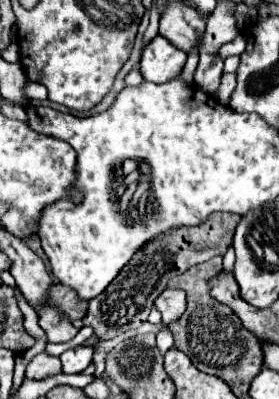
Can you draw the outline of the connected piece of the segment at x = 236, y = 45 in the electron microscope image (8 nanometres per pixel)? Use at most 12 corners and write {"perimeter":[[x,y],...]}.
{"perimeter":[[242,36],[220,46],[218,58],[240,56],[246,48]]}

